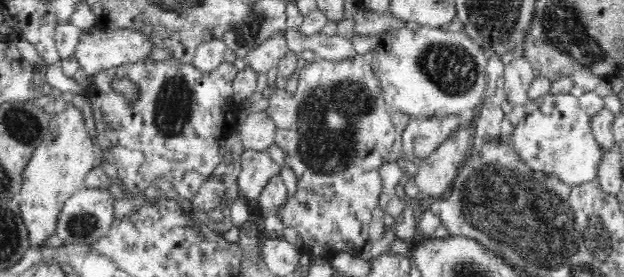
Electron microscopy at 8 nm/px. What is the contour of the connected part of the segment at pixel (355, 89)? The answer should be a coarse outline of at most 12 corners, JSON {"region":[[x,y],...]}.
{"region":[[369,52],[270,96],[297,192],[275,215],[357,254],[410,119]]}

